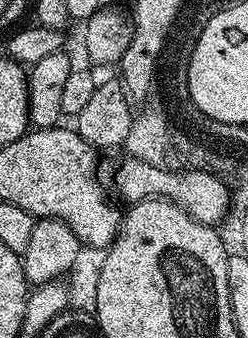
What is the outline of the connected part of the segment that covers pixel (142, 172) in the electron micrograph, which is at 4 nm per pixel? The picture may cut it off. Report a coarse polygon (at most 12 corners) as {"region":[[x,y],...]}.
{"region":[[126,157],[110,183],[133,205],[170,199],[196,221],[225,217],[231,188],[212,173]]}

